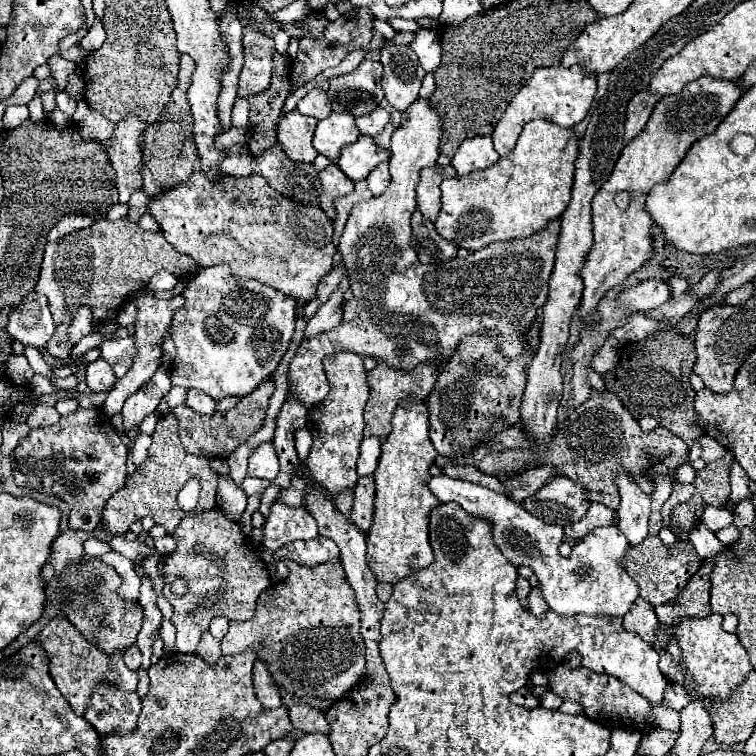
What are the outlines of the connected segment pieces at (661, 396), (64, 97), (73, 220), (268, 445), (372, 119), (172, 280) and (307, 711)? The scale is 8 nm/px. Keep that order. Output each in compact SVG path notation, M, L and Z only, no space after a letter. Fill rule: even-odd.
M656 332L640 342L626 344L622 350L622 358L616 370L604 374L604 386L618 396L630 416L658 416L660 426L668 428L672 434L680 436L688 446L704 434L698 428L694 414L694 390L690 388L686 376L692 370L696 360L694 340L686 336L678 336L676 332ZM676 408L676 410L672 410Z
M61 91L56 95L57 108L72 117L78 101L74 101L65 91Z
M69 214L64 216L47 235L48 242L54 242L62 236L70 234L70 232L90 227L94 222L88 220L88 216L83 214Z
M262 442L250 454L248 476L252 476L252 478L266 478L266 480L274 482L276 474L278 474L276 450L272 448L272 442Z
M376 108L370 114L356 118L356 126L360 134L366 134L366 136L378 136L388 122L390 122L390 112L384 108Z
M160 271L152 277L148 283L148 287L152 290L172 289L175 284L177 284L177 281L177 277L173 274L167 273L166 271Z
M292 704L288 706L288 716L294 724L296 730L302 730L302 732L322 732L322 734L328 734L328 722L324 718L324 714L310 706L310 704Z

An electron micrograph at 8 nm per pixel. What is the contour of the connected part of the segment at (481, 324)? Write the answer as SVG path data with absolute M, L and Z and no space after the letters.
M418 100L416 104L412 104L412 108L406 110L400 128L392 134L390 186L386 188L384 194L368 202L354 204L350 212L338 250L342 252L342 262L350 274L350 284L352 284L350 288L354 292L354 300L344 304L342 326L322 332L310 340L302 340L288 370L288 394L296 396L296 400L300 400L300 404L304 404L306 408L320 404L330 392L330 386L326 386L328 382L322 362L324 358L340 350L352 350L358 352L360 356L382 358L386 364L404 370L410 370L420 362L436 362L442 366L456 350L460 338L464 338L466 334L480 332L484 328L492 328L492 332L500 336L498 344L504 356L512 358L524 352L522 334L532 324L532 320L542 312L542 306L548 298L548 278L554 268L560 220L558 218L550 220L544 230L534 232L528 238L492 242L478 252L470 252L470 256L464 260L454 258L448 264L444 264L442 270L432 264L430 266L420 264L414 248L410 246L410 238L412 238L410 220L418 208L418 200L416 200L416 186L420 182L418 174L424 166L436 164L436 158L440 154L438 140L440 140L440 116L428 106L426 100Z

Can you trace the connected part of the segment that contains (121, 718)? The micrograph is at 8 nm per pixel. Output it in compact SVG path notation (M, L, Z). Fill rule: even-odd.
M100 686L92 694L84 718L96 728L100 736L128 734L136 728L142 710L142 700L136 692Z

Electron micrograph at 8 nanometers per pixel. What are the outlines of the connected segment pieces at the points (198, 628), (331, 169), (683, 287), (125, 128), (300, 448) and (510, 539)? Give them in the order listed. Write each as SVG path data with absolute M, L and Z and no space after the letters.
M218 508L206 510L200 516L186 516L176 528L174 538L178 540L178 548L164 558L164 568L162 568L166 582L164 596L174 608L172 624L176 626L176 644L174 644L176 652L196 654L200 636L202 632L208 630L208 624L212 618L226 616L228 620L250 620L254 616L256 600L270 586L270 576L258 552L252 548L252 544L242 534L240 526L228 520Z
M334 162L320 172L320 180L322 180L320 208L328 214L328 218L334 220L336 218L334 200L348 196L348 192L352 192L352 188L354 188L354 182L348 180L348 176L344 176L344 172L340 172Z
M678 276L670 278L668 284L670 284L670 290L672 290L672 298L680 298L688 290L688 282L682 280L682 278L678 278Z
M126 116L114 126L112 138L96 140L114 168L116 188L124 204L132 192L142 188L142 136L146 126L148 124L140 122L138 116Z
M298 430L294 436L296 436L296 452L298 452L300 460L304 462L310 452L310 446L312 446L312 436L308 430Z
M444 474L432 478L428 486L440 502L454 500L468 514L476 518L484 518L486 522L492 524L494 544L500 548L502 556L516 568L530 566L534 570L542 590L542 598L546 600L552 612L564 618L576 614L618 618L624 616L634 604L634 600L638 598L638 584L628 576L624 568L624 558L630 544L618 526L594 528L586 538L578 540L570 556L562 556L560 554L560 546L564 538L562 526L546 524L544 520L534 518L518 502L508 500L506 496L488 490L480 484L454 480Z

